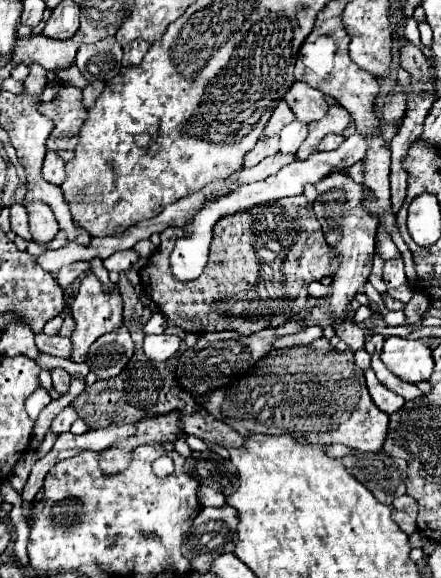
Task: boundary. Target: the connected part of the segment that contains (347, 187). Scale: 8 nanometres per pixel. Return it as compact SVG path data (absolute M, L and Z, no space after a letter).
M333 171L327 179L321 179L315 185L315 189L317 189L317 199L313 203L313 211L321 223L323 235L325 235L331 251L335 251L335 257L339 259L339 267L331 281L331 293L327 297L323 297L321 303L309 311L309 315L305 315L297 321L285 323L283 337L289 333L305 331L311 325L325 329L329 325L341 323L345 319L349 303L355 299L357 293L363 291L367 277L371 273L371 267L373 267L375 235L377 235L379 219L377 219L377 215L371 215L369 211L363 209L363 199L367 197L367 187L363 187L363 183L353 181L347 175L347 171Z

